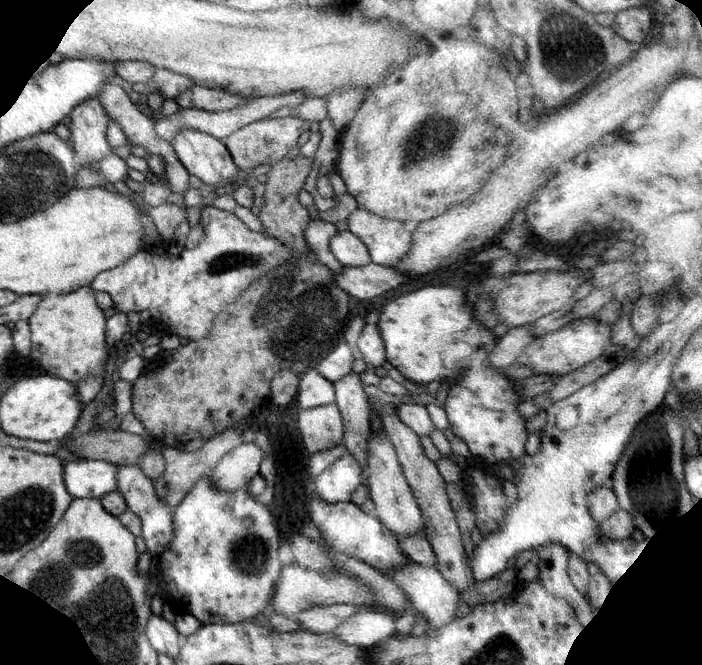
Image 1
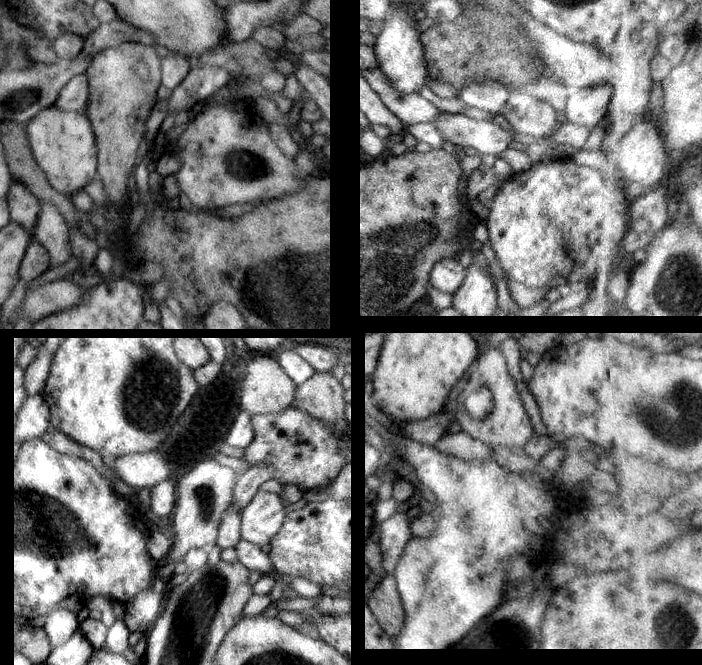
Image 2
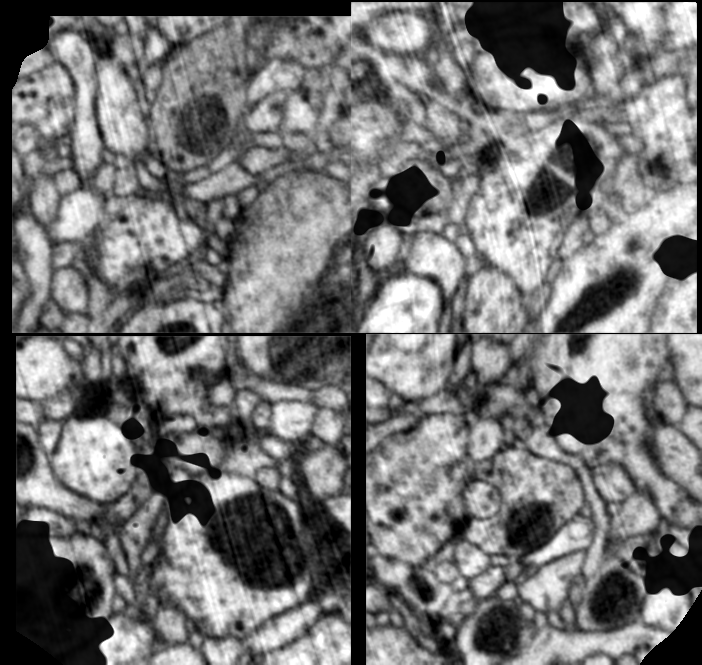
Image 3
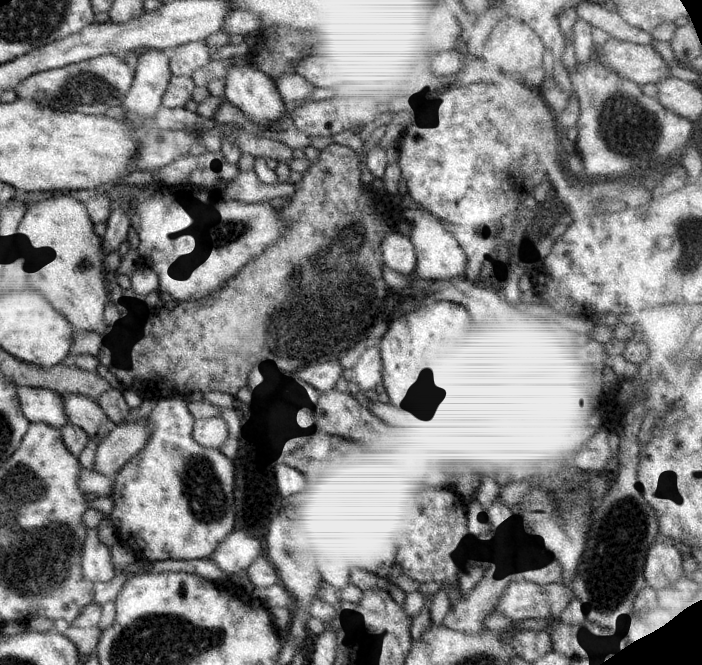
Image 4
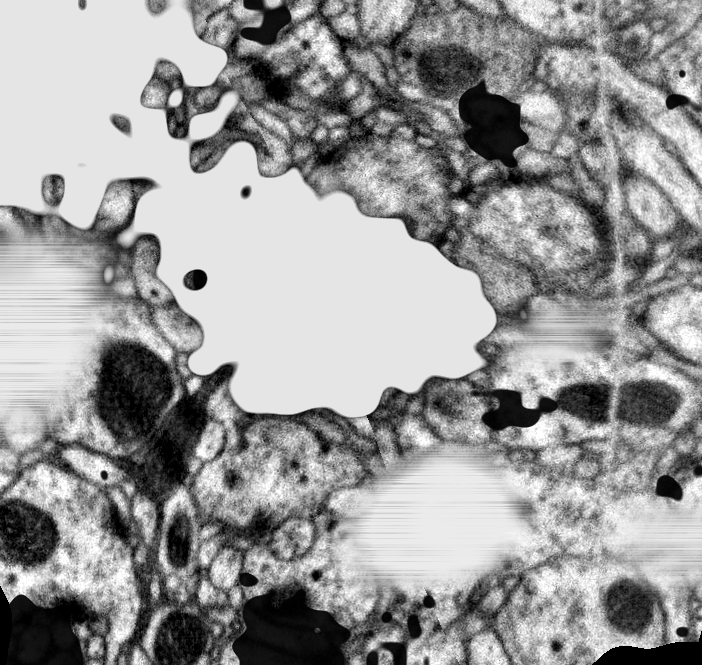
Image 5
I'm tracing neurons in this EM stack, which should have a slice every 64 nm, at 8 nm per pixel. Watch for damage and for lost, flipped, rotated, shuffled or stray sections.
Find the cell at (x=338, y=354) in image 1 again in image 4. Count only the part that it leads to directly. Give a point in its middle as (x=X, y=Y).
(x=322, y=376)

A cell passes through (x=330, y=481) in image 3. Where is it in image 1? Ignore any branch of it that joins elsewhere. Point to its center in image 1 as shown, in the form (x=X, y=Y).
(x=324, y=426)

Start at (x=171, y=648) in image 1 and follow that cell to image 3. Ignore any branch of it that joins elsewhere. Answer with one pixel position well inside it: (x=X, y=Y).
(x=176, y=664)

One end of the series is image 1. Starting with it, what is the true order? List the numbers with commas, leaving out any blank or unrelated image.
1, 4, 2, 5, 3

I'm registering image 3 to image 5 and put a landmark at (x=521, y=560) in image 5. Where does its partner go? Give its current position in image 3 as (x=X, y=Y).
(x=651, y=339)

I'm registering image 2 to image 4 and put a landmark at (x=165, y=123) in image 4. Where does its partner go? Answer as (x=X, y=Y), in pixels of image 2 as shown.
(x=270, y=43)

